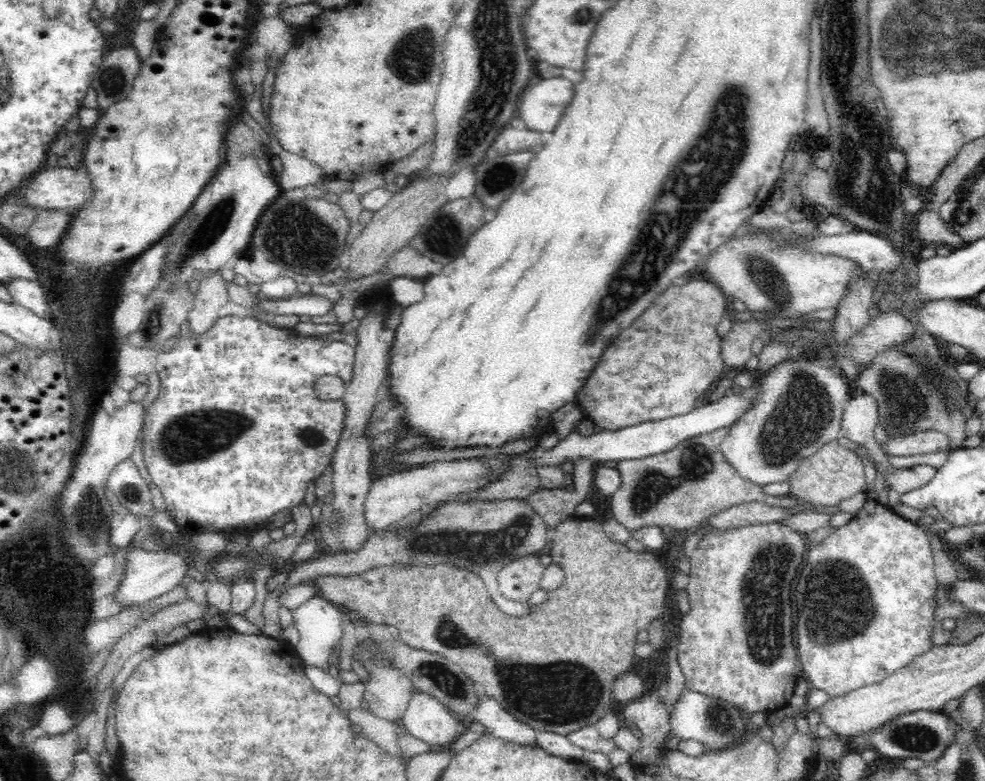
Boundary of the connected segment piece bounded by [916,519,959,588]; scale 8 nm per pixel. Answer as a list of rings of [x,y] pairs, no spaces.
[[[922,519],[916,521],[918,526],[926,531],[932,549],[932,559],[935,562],[935,576],[939,586],[952,588],[952,584],[959,578],[953,562],[949,559],[945,541],[938,535],[937,525],[933,522],[924,522]]]

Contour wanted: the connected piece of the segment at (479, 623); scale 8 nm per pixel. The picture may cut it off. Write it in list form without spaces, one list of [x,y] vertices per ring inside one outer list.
[[[566,516],[558,526],[549,528],[547,526],[547,551],[552,562],[566,570],[566,578],[556,590],[548,592],[546,601],[536,605],[528,614],[521,617],[513,617],[503,613],[500,607],[490,598],[486,585],[482,582],[481,574],[463,568],[456,563],[395,563],[392,565],[379,565],[378,568],[367,569],[366,573],[350,574],[324,574],[312,578],[309,584],[314,585],[319,596],[333,602],[341,609],[348,610],[354,616],[365,619],[372,624],[388,624],[398,629],[401,641],[416,650],[425,650],[439,654],[457,664],[464,674],[467,674],[479,687],[480,693],[487,694],[490,698],[498,701],[500,706],[516,717],[516,720],[531,726],[536,732],[554,732],[554,734],[567,735],[574,730],[580,730],[584,726],[595,726],[596,722],[606,714],[613,697],[613,682],[618,676],[630,672],[634,664],[634,648],[636,644],[636,634],[638,630],[644,630],[654,619],[662,617],[665,611],[664,601],[666,600],[666,590],[668,590],[668,580],[665,570],[654,556],[649,552],[635,552],[626,547],[625,544],[612,542],[604,532],[603,526],[583,517]]]

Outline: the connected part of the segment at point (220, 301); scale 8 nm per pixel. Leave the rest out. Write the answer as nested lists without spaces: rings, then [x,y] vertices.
[[[219,270],[204,278],[199,284],[193,308],[190,310],[188,324],[190,333],[202,334],[210,329],[219,318],[218,314],[228,301],[227,286],[222,281]]]

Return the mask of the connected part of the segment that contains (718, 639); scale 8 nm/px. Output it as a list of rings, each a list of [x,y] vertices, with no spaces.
[[[750,524],[704,534],[690,558],[687,585],[690,610],[680,619],[678,664],[686,687],[733,704],[745,715],[768,713],[789,704],[799,660],[792,644],[792,610],[788,580],[794,580],[804,554],[804,538],[778,524]]]

